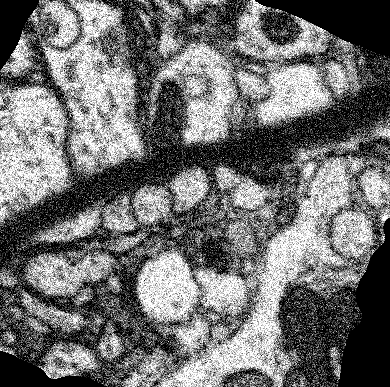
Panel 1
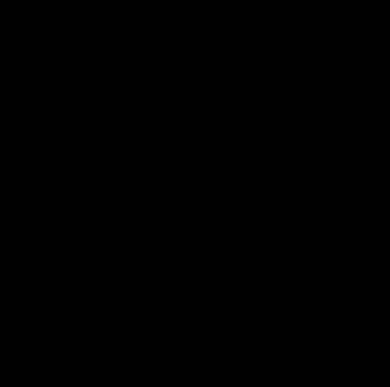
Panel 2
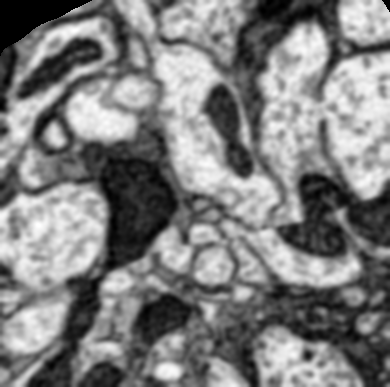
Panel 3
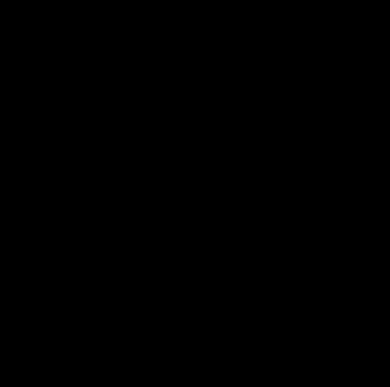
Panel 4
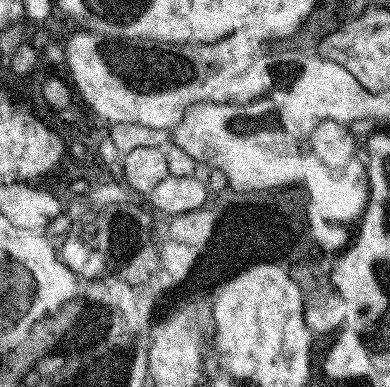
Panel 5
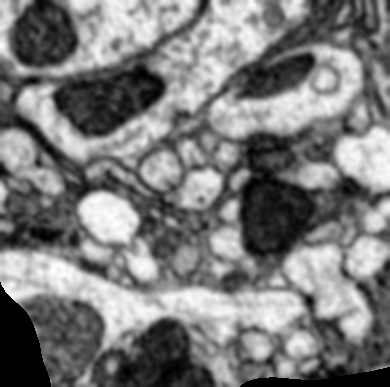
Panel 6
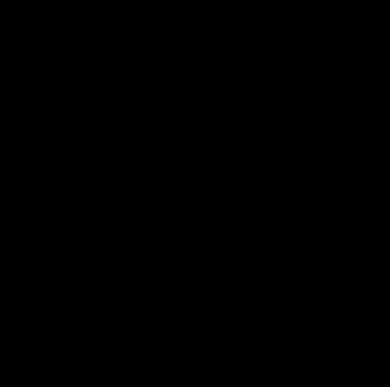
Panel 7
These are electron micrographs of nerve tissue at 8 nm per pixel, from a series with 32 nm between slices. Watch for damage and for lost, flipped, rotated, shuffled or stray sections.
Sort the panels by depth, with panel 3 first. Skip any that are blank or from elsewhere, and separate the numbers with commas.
3, 5, 1, 6

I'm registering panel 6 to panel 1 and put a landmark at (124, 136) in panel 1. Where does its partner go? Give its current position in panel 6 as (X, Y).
(211, 73)

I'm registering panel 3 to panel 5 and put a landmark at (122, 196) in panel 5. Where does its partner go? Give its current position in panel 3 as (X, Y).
(198, 301)

